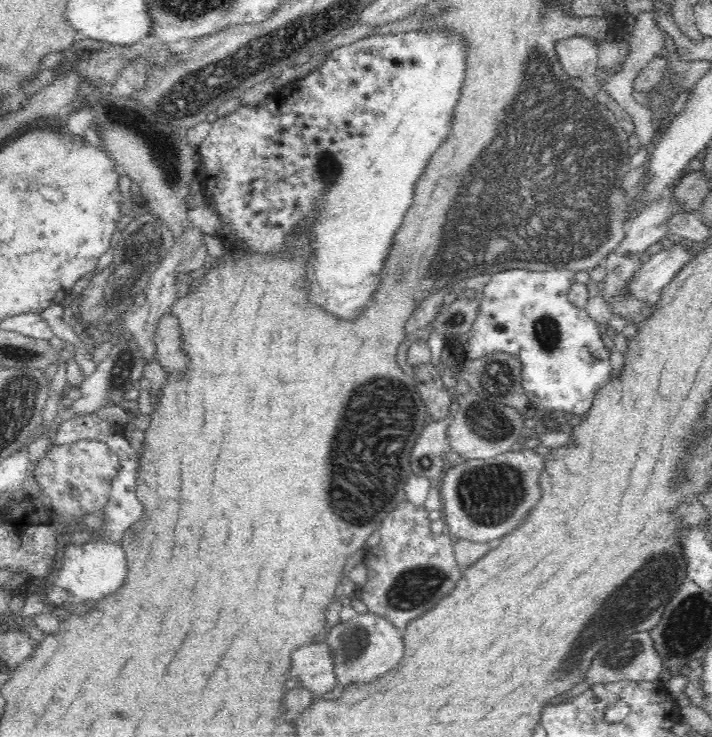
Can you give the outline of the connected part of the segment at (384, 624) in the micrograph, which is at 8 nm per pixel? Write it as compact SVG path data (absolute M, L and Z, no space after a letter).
M371 613L360 614L346 622L341 621L324 632L320 639L330 647L337 682L345 688L350 684L370 684L392 670L404 656L402 631L383 617Z

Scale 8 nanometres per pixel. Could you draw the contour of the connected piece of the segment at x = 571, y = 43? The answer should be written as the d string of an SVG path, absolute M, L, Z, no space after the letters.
M573 36L556 44L556 54L564 72L576 79L592 79L599 70L598 45L586 36Z

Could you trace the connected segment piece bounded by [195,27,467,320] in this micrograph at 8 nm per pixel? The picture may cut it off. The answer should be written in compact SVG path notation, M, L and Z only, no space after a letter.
M421 27L418 31L364 37L362 40L356 40L352 44L332 50L320 67L312 70L305 78L272 91L267 98L266 105L242 105L230 116L222 116L211 124L212 128L209 130L208 136L198 147L201 155L201 168L196 172L195 180L204 188L205 200L214 203L221 227L230 226L235 232L235 237L231 239L219 237L222 241L228 242L230 245L228 249L244 245L244 249L248 253L262 253L262 255L276 253L280 257L289 257L289 246L285 244L285 240L298 231L304 233L310 239L312 248L316 250L308 262L310 300L314 304L322 306L324 310L332 312L334 316L340 316L346 320L358 318L360 312L364 310L364 306L370 302L370 298L374 294L372 292L374 286L380 282L380 278L372 278L372 276L380 274L380 270L384 266L382 260L388 258L388 252L392 248L392 238L402 224L404 212L412 204L414 184L416 184L418 176L424 172L424 168L428 166L430 156L436 152L436 148L446 140L448 132L452 130L454 106L460 98L460 88L464 86L464 80L466 80L466 43L461 34L457 34L457 32L444 34L442 28L440 28L440 32L434 30L430 34Z

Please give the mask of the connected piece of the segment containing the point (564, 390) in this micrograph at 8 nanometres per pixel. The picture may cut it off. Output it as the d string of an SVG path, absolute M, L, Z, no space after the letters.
M513 268L491 275L489 283L483 288L484 297L480 300L471 329L455 336L447 344L456 362L463 364L467 360L485 358L493 353L516 356L522 365L523 389L528 400L546 410L586 414L592 406L596 391L608 382L612 364L610 352L600 337L598 323L586 313L585 308L578 308L568 298L575 274L571 268L546 272Z

